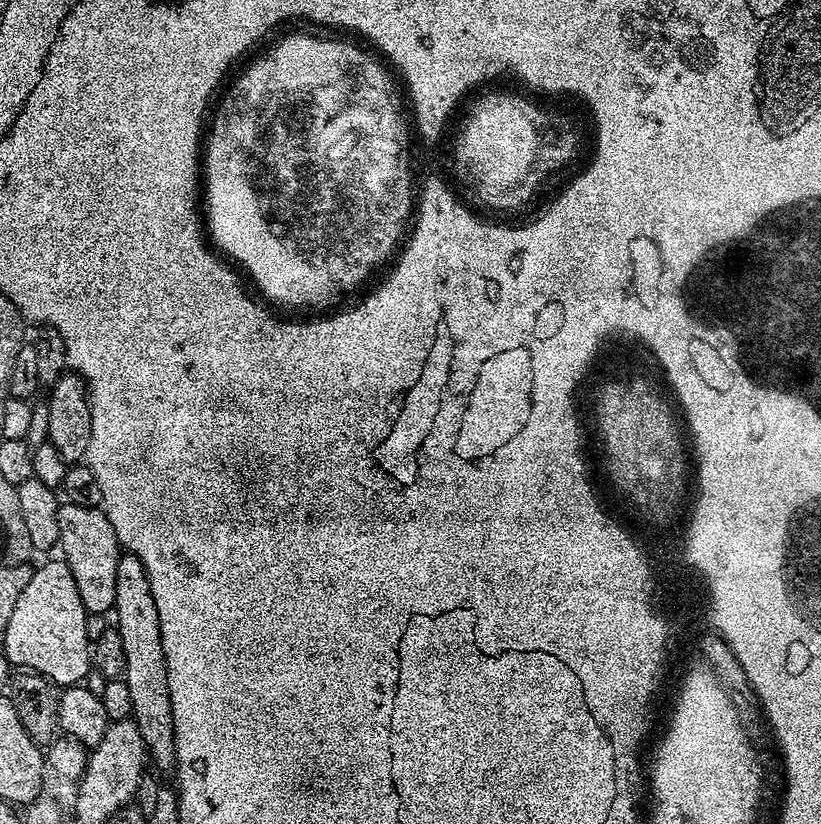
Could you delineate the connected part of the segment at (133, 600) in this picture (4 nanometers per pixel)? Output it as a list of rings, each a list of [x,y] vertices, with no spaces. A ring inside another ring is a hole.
[[[131,554],[121,555],[118,562],[118,583],[114,594],[116,595],[114,626],[122,634],[122,647],[126,649],[126,670],[122,678],[126,686],[130,686],[130,702],[132,703],[130,718],[142,734],[142,742],[146,742],[149,761],[161,773],[171,773],[176,766],[176,751],[174,750],[174,710],[170,706],[170,678],[166,674],[166,654],[162,650],[158,606],[154,606],[154,594],[150,590],[150,578],[146,574],[146,566],[138,557]]]

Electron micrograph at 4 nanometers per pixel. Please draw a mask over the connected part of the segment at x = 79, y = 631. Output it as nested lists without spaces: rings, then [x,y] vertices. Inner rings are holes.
[[[62,558],[48,560],[40,569],[37,567],[33,571],[30,582],[26,582],[26,590],[22,590],[14,606],[14,614],[10,614],[10,622],[6,622],[2,629],[2,654],[9,665],[20,670],[40,672],[57,686],[79,685],[90,669],[90,641],[86,634],[88,618],[89,613],[84,611],[82,598],[78,598],[78,586],[74,586],[74,574],[70,574],[70,566]]]

